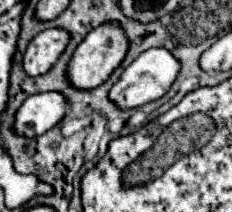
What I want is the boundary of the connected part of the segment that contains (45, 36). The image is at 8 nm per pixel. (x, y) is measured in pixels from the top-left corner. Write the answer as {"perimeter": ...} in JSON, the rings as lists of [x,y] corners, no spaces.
{"perimeter":[[[45,29],[39,33],[23,55],[23,69],[29,77],[37,77],[47,73],[53,63],[59,59],[63,49],[69,43],[69,33],[63,29]]]}

